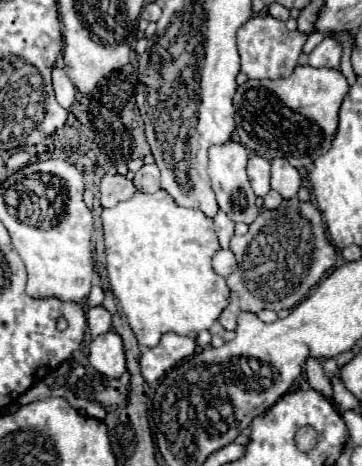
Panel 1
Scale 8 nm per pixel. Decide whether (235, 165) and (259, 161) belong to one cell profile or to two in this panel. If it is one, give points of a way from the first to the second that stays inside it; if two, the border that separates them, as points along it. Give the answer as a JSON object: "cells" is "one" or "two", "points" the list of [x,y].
{"cells":"two","points":[[250,153],[250,158],[246,167],[246,171],[249,177],[251,188],[260,199]]}

